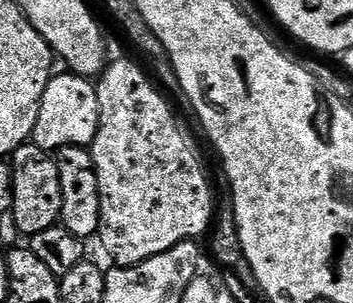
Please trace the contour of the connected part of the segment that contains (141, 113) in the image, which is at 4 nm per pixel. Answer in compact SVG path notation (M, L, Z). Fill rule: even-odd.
M115 61L106 66L103 72L98 74L97 103L99 104L99 126L95 141L89 146L93 155L93 167L97 167L97 187L101 191L101 223L97 241L103 244L103 249L112 257L116 266L136 265L145 259L153 259L153 255L161 255L161 251L169 251L169 247L177 247L177 243L182 241L195 241L211 225L211 185L207 182L207 177L203 174L203 165L199 162L199 157L195 154L195 149L191 146L189 138L183 134L183 129L179 126L179 121L175 118L173 110L167 106L167 101L147 82L147 77L143 74L143 69L139 65L134 65L131 61Z

